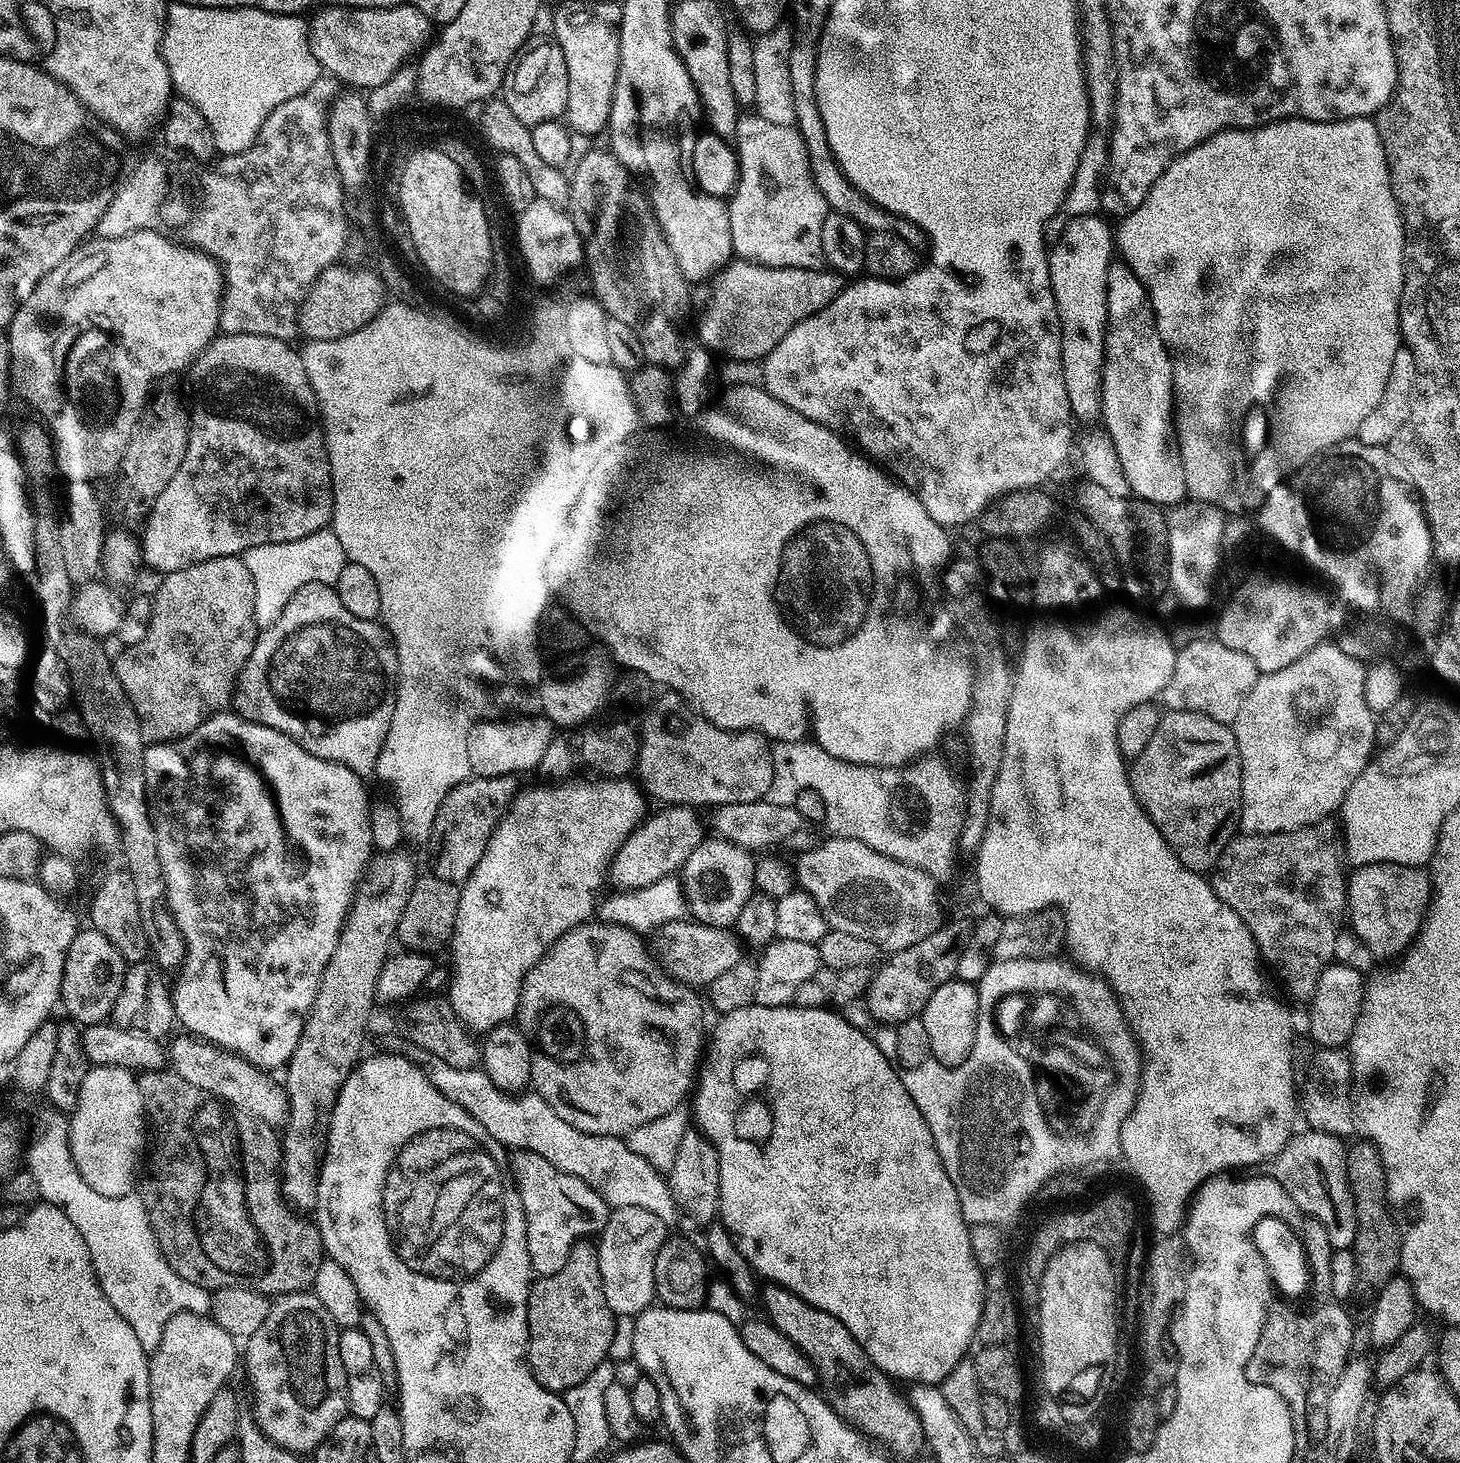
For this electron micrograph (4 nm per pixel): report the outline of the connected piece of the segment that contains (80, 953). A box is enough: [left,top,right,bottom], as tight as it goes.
[60,926,126,1026]

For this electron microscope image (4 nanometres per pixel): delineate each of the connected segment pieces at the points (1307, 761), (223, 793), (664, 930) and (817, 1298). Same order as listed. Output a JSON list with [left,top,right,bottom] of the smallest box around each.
[[1230,642,1377,833],[144,710,374,1070],[654,919,742,986],[694,1002,986,1385]]

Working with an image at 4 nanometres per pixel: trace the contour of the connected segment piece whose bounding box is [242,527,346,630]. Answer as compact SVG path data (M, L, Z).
M331 527L306 534L306 538L298 538L294 542L256 546L243 553L242 559L246 562L246 570L250 570L250 578L254 578L254 618L260 630L278 622L282 610L286 610L286 602L290 602L302 586L336 585L338 574L342 574L342 566L346 563L342 542L338 542Z

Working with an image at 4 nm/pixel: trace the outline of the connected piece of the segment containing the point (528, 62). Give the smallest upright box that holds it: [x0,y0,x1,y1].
[502,38,568,126]

